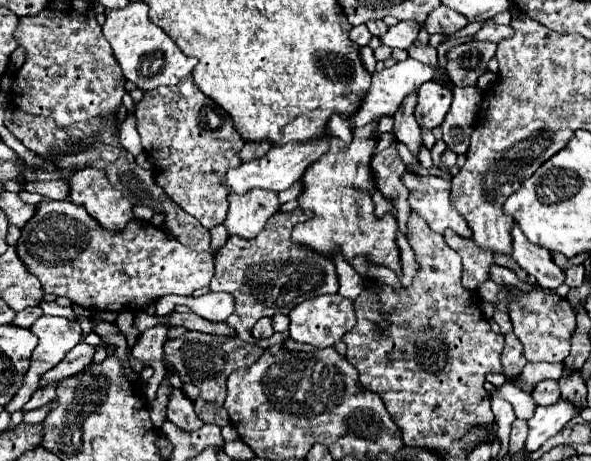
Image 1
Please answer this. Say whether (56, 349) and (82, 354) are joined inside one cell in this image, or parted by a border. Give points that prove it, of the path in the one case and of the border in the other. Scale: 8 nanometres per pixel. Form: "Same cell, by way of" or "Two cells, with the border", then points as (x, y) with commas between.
Two cells, with the border (40, 386), (42, 375), (46, 371), (52, 370), (52, 367), (55, 367), (64, 359), (68, 351), (71, 351), (81, 342)

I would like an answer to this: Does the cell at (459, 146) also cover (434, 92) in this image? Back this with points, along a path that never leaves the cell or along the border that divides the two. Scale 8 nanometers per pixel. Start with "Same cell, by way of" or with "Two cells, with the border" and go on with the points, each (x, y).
Two cells, with the border (440, 126), (442, 124), (442, 121), (444, 121), (444, 119), (446, 118), (446, 115), (448, 114), (450, 107), (452, 106), (453, 91)

